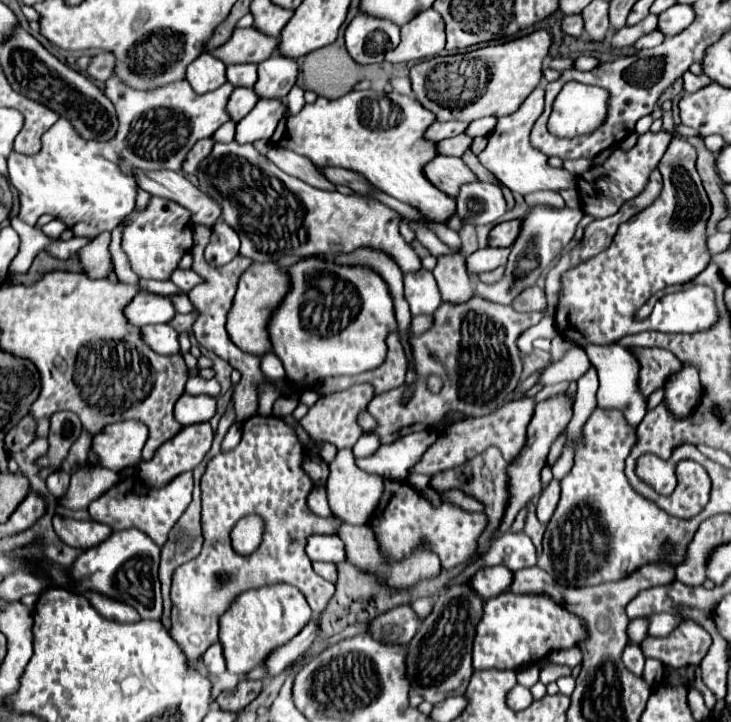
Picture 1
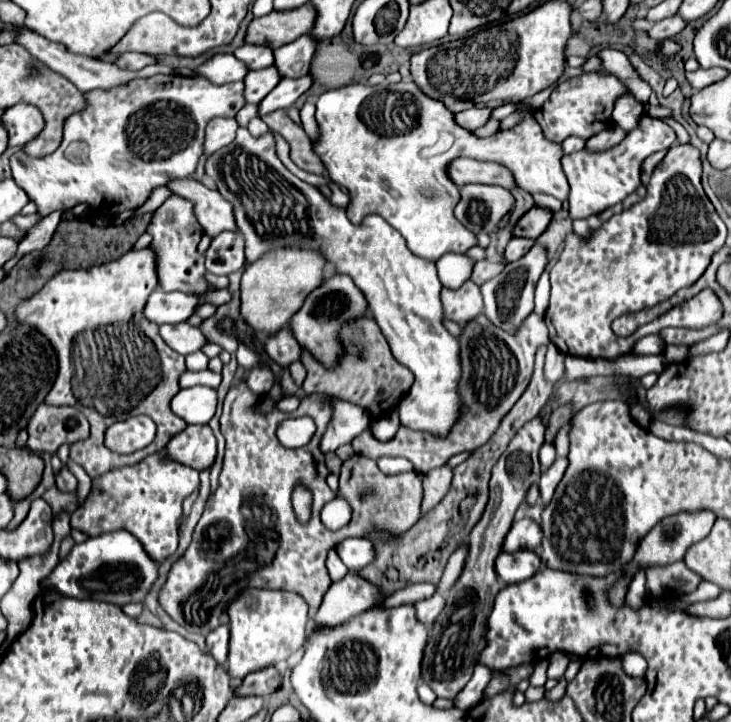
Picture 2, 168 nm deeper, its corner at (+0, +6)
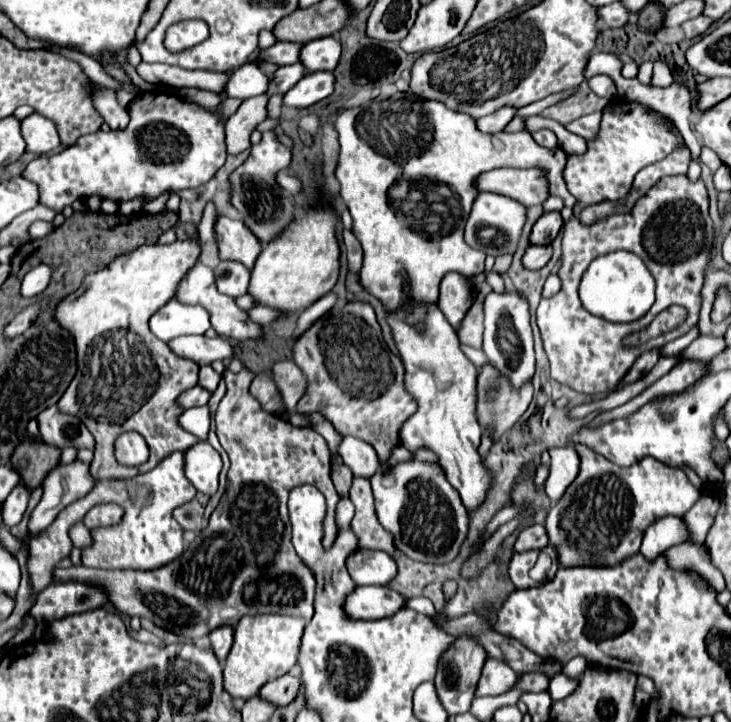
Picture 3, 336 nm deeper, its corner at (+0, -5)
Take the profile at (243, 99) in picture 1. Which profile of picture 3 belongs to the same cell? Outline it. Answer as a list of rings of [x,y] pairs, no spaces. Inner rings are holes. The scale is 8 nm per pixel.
[[[301,62],[289,64],[289,66],[281,66],[281,68],[275,72],[273,82],[269,84],[267,96],[273,96],[273,94],[277,94],[277,92],[281,92],[281,94],[289,92],[305,74],[307,74],[307,70],[305,70],[305,66],[303,66]]]

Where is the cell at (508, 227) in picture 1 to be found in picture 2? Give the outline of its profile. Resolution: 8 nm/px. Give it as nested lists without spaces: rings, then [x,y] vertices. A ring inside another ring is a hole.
[[[533,207],[529,209],[513,227],[513,237],[529,237],[537,239],[549,225],[553,213],[543,207]]]

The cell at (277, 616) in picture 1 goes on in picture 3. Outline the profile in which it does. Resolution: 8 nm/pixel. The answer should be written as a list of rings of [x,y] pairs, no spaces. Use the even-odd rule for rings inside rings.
[[[261,614],[261,616],[245,616],[235,626],[235,644],[227,656],[223,670],[223,686],[233,698],[249,700],[259,694],[259,688],[283,674],[287,674],[299,656],[301,636],[305,630],[305,622],[295,616],[279,616],[279,614]]]

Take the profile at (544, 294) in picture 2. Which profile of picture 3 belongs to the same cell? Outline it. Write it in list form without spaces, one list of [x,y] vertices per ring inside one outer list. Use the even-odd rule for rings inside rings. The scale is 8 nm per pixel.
[[[551,274],[551,276],[547,278],[547,282],[545,282],[543,296],[545,296],[545,298],[549,298],[549,296],[557,294],[559,290],[561,290],[561,280],[559,280],[559,276],[557,276],[557,274]]]

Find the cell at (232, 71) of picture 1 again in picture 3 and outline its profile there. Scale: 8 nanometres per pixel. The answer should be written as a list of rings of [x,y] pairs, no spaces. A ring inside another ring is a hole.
[[[277,42],[275,46],[263,50],[259,54],[259,60],[265,62],[273,62],[277,66],[287,66],[287,64],[295,64],[299,60],[299,52],[301,52],[303,44],[297,42]]]

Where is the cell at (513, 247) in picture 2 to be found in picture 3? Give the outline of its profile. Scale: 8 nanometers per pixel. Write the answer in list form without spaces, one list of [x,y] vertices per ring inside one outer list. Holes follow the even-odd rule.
[[[529,246],[523,256],[523,266],[529,270],[543,268],[553,256],[553,246]]]

